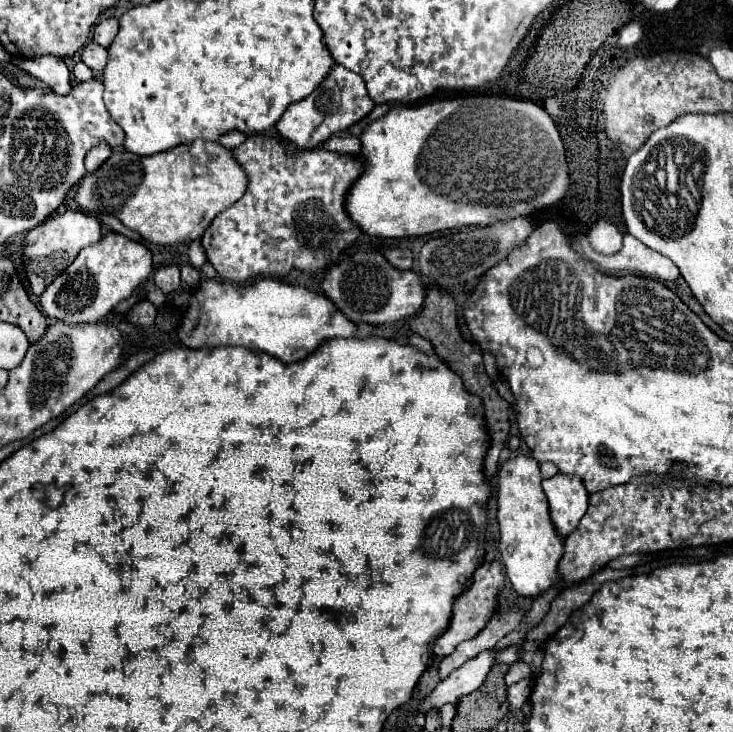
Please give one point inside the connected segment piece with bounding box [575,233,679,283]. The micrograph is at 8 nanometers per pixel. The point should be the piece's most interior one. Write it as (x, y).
(634, 257)

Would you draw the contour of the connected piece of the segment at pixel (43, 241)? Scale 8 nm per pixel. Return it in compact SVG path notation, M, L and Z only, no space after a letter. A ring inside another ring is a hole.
M65 211L63 215L55 215L45 223L41 223L39 227L35 227L33 231L29 231L29 235L25 237L23 253L25 253L25 269L27 269L27 277L31 281L33 293L41 295L45 287L73 263L73 259L83 247L99 243L101 239L103 239L103 233L101 233L99 221L79 211Z

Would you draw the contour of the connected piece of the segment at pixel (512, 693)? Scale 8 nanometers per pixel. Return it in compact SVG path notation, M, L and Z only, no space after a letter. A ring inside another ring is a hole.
M523 679L523 681L507 687L507 703L509 703L511 711L521 711L521 707L527 703L531 683L533 683L533 679Z

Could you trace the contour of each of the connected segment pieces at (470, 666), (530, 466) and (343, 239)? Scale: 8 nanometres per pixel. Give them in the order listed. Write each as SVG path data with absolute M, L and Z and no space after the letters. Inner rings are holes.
M515 643L505 649L489 649L489 651L479 653L479 657L473 657L471 661L463 663L459 669L455 669L447 679L443 679L433 689L433 693L419 705L419 711L427 713L431 707L439 709L445 703L457 703L457 699L461 695L473 693L475 689L479 689L479 685L483 685L489 669L493 665L517 663L519 655L521 655L521 647L523 647L523 643Z
M529 455L507 459L497 477L497 523L499 551L505 573L519 595L533 597L555 585L557 563L563 555L563 539L557 537L549 519L547 497L541 489L539 463Z
M273 133L249 135L239 147L231 149L231 153L247 173L247 191L239 201L221 211L201 237L207 259L217 269L219 279L245 283L253 277L285 277L291 269L299 269L305 273L327 271L339 261L339 255L361 235L359 225L351 221L345 209L347 191L365 169L361 155L313 149L293 157L287 155Z

